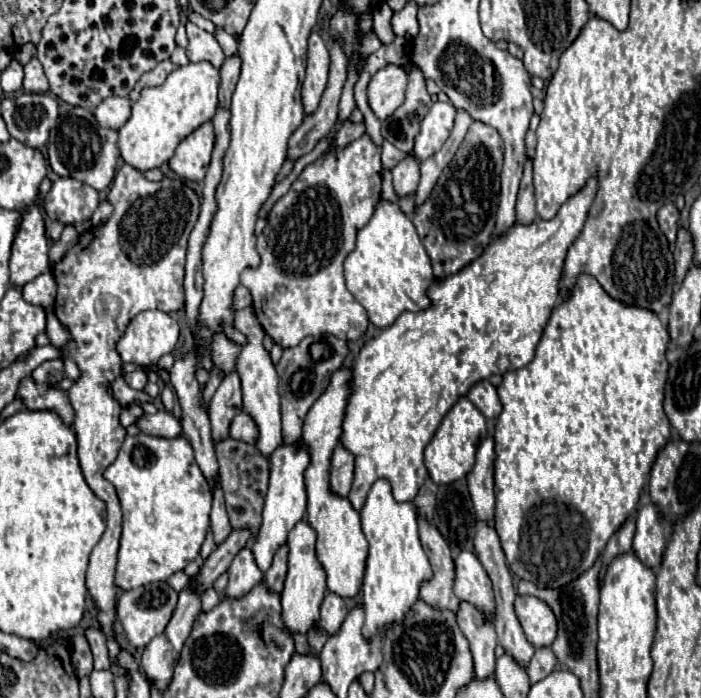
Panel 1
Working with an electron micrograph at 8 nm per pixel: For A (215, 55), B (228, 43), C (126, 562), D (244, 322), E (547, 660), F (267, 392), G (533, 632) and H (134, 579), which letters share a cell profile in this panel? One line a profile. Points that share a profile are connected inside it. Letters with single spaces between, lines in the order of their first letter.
A
B
C H
D F
E
G

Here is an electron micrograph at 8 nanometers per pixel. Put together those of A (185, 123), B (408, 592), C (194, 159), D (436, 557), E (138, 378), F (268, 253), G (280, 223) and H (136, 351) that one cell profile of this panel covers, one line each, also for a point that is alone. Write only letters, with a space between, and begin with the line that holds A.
A
B
C
D
E
F G
H

